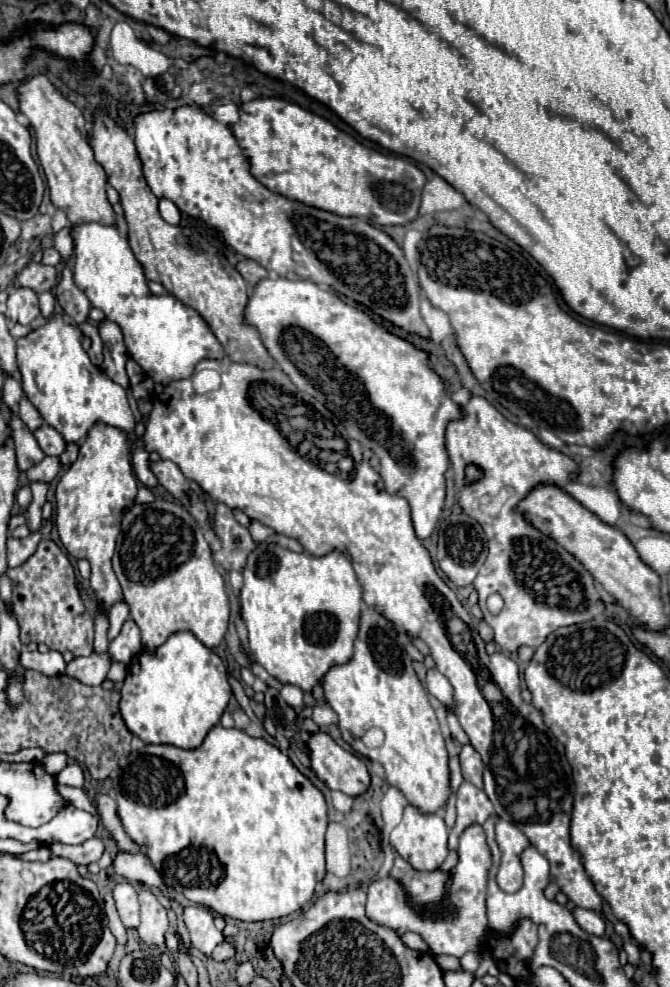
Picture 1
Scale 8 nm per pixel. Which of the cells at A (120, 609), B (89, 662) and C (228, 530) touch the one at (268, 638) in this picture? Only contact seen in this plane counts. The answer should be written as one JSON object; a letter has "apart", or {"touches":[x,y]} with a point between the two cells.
{"A":"apart","B":"apart","C":{"touches":[247,558]}}

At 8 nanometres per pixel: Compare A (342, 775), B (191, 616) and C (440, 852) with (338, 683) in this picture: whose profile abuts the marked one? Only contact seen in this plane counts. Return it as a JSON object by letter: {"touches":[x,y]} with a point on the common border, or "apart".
{"A":{"touches":[358,755]},"B":"apart","C":{"touches":[421,812]}}

